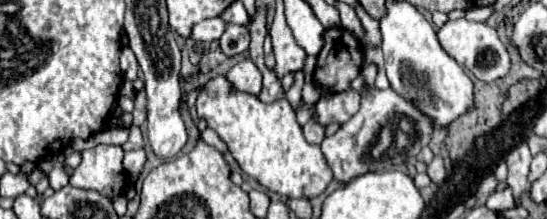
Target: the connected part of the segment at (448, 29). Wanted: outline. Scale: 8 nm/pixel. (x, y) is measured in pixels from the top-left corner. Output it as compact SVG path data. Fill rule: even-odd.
M468 19L446 21L438 29L438 39L450 57L454 57L466 69L470 69L474 73L474 77L484 83L494 83L498 79L504 79L510 73L510 67L512 67L510 51L498 37L496 29L490 27L488 23L476 23L476 21L468 21Z

